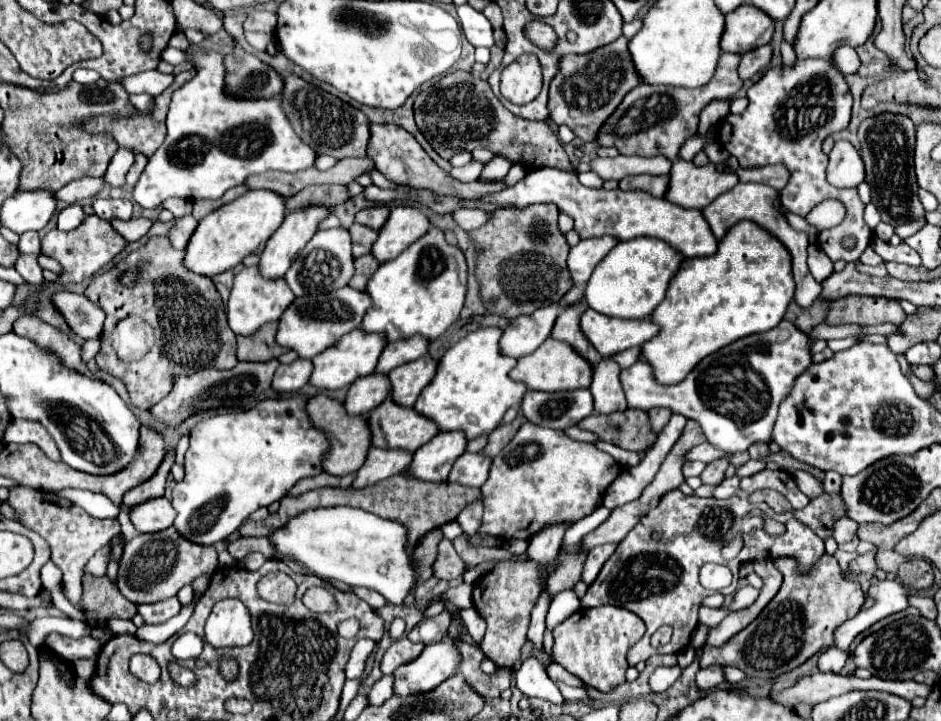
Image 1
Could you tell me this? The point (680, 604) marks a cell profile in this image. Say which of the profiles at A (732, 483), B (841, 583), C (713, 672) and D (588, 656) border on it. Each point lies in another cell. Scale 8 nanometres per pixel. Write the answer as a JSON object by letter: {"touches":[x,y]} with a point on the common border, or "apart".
{"A":{"touches":[729,496]},"B":{"touches":[796,563]},"C":"apart","D":{"touches":[630,612]}}

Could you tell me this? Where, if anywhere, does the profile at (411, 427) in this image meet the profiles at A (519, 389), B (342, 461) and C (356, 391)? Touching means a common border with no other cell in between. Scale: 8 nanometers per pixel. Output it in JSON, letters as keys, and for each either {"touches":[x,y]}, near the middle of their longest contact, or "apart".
{"A":{"touches":[428,417]},"B":{"touches":[369,431]},"C":{"touches":[378,405]}}

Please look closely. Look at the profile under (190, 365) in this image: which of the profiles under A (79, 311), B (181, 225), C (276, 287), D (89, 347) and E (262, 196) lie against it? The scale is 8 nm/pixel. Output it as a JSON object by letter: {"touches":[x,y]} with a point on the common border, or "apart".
{"A":{"touches":[100,308]},"B":{"touches":[172,245]},"C":{"touches":[228,323]},"D":{"touches":[98,349]},"E":{"touches":[192,270]}}

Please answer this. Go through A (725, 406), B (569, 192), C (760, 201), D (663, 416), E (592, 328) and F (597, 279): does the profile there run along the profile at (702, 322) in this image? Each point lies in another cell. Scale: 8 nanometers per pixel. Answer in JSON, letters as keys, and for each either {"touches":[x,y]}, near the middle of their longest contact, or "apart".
{"A":{"touches":[704,357]},"B":{"touches":[706,255]},"C":{"touches":[774,236]},"D":"apart","E":{"touches":[658,331]},"F":{"touches":[679,268]}}

